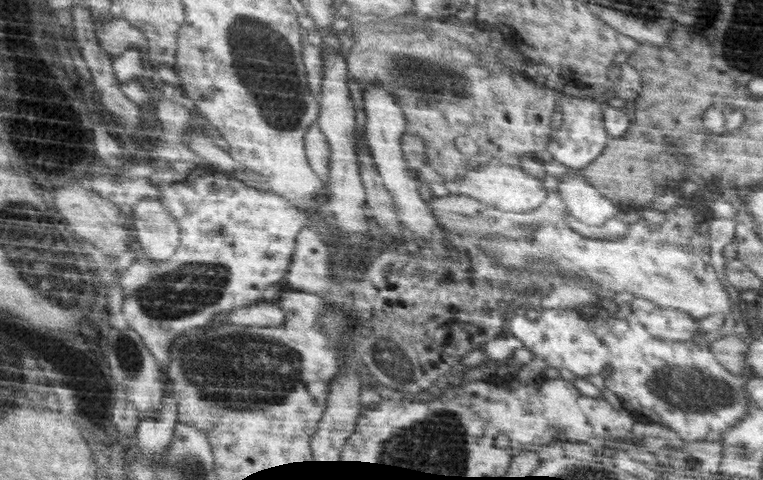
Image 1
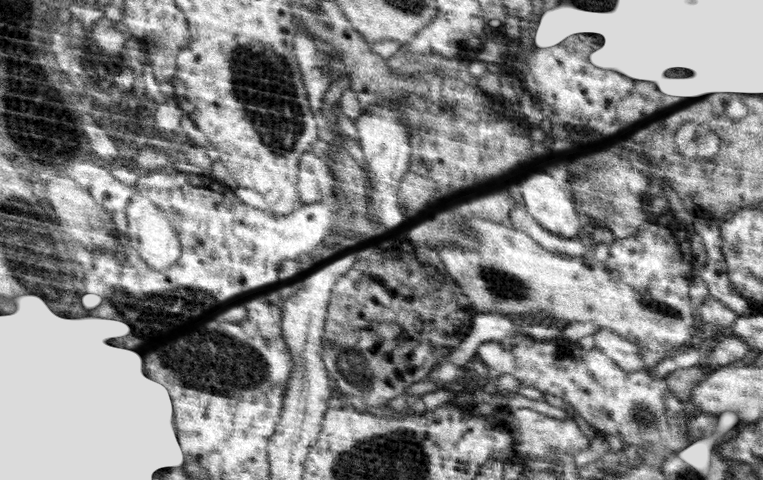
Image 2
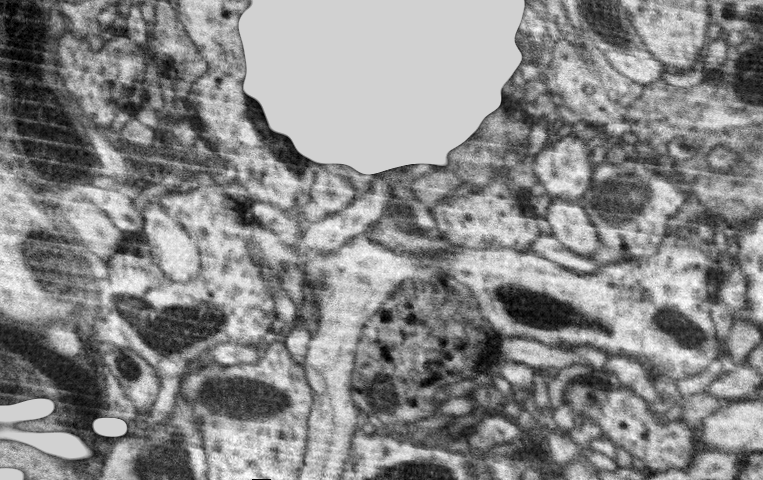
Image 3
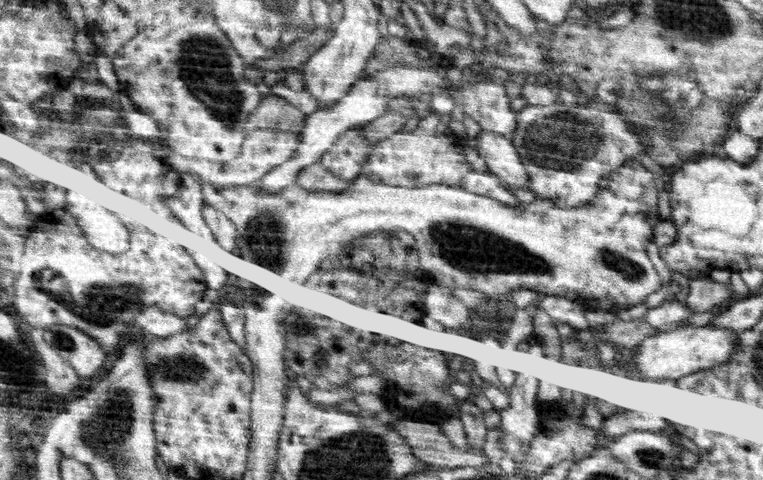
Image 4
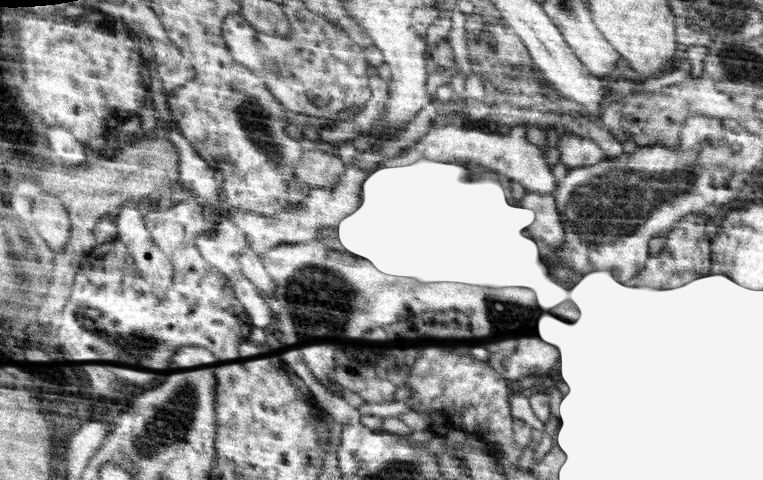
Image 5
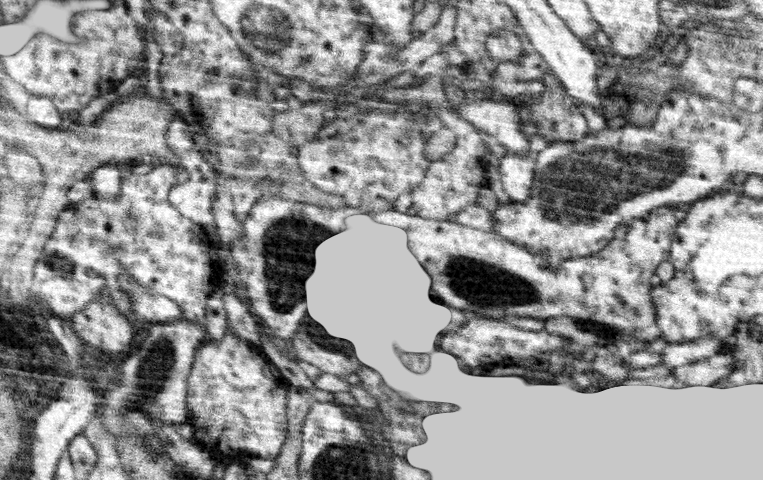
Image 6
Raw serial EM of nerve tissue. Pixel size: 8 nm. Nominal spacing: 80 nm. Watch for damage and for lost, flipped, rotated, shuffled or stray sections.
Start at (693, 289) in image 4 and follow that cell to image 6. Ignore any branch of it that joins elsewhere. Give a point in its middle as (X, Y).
(681, 354)

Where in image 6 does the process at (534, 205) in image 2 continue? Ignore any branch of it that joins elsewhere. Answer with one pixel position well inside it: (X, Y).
(517, 170)

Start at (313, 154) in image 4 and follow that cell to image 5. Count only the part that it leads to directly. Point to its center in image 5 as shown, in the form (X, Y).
(512, 154)

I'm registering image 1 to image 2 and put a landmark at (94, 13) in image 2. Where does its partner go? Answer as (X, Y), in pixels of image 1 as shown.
(88, 3)

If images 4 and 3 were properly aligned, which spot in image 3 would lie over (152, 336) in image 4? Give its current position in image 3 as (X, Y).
(213, 364)

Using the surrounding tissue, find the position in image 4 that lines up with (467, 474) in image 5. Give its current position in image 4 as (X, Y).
(418, 454)

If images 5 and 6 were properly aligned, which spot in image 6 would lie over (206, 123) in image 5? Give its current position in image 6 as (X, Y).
(190, 88)

